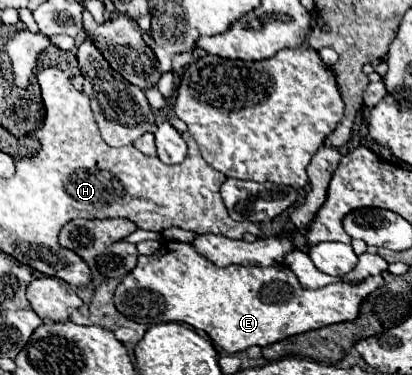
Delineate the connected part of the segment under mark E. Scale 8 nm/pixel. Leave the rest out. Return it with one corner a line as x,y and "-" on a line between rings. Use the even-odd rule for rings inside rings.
163,241
163,247
155,255
139,255
137,267
123,277
115,291
115,307
135,323
187,323
205,331
225,353
239,353
253,345
267,347
291,335
353,321
359,313
361,301
381,285
383,277
377,275
363,281
337,281
307,291
285,265
229,265
219,269
205,257
197,255
191,243

